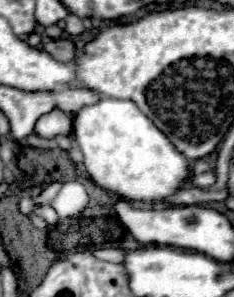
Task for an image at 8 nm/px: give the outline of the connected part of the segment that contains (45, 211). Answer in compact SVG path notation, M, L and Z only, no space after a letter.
M39 206L39 208L35 208L35 214L45 218L49 222L49 228L57 226L57 222L59 222L59 216L57 216L57 212L51 206Z

